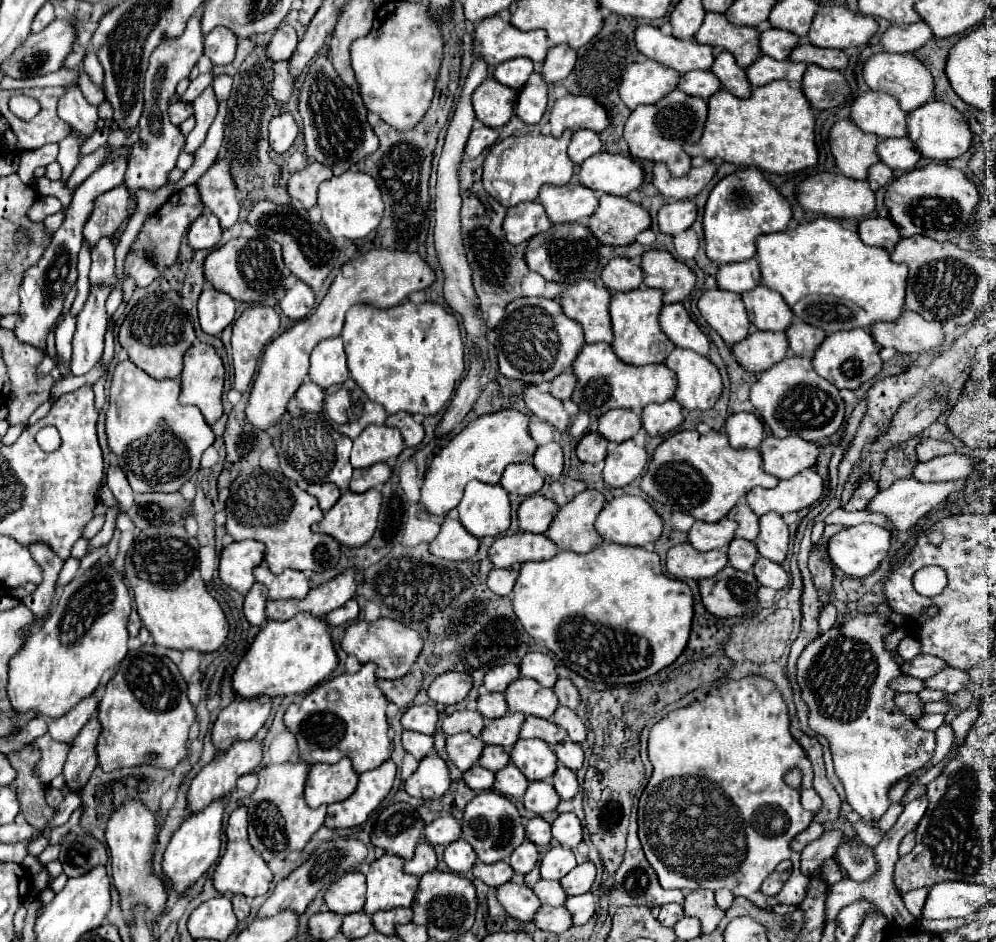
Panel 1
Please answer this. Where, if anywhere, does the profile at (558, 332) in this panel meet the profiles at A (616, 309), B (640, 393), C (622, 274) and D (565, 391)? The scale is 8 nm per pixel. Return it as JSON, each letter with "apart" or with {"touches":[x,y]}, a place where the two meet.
{"A":"apart","B":{"touches":[576,356]},"C":"apart","D":{"touches":[560,373]}}

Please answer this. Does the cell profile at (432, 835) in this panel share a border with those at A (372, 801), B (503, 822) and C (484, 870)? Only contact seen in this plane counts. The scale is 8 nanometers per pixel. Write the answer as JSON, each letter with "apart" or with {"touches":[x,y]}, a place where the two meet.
{"A":"apart","B":{"touches":[460,826]},"C":"apart"}

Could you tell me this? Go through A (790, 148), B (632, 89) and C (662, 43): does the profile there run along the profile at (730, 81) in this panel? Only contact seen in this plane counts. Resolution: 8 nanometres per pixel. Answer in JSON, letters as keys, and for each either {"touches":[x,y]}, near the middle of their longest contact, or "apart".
{"A":{"touches":[735,95]},"B":"apart","C":{"touches":[711,64]}}

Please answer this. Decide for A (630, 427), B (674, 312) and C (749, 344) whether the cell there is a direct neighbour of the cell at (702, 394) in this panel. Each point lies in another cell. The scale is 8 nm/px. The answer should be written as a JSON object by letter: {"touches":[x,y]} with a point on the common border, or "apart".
{"A":"apart","B":{"touches":[693,350]},"C":"apart"}

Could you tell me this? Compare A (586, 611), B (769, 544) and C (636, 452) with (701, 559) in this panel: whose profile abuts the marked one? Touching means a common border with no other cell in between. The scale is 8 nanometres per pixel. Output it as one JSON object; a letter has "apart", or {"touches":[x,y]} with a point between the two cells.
{"A":{"touches":[676,578]},"B":"apart","C":"apart"}

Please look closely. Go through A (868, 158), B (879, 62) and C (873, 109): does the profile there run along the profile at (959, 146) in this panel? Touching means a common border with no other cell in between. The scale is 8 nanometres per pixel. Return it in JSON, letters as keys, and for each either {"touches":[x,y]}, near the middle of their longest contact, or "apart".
{"A":"apart","B":{"touches":[919,105]},"C":{"touches":[906,124]}}

